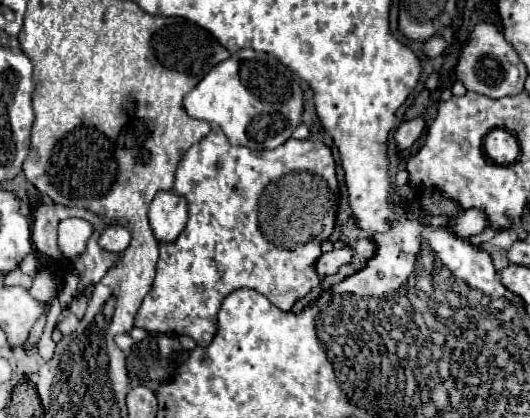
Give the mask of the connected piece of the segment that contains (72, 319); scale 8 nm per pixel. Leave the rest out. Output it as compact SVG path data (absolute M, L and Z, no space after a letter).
M63 308L63 312L61 312L55 328L61 330L61 334L71 334L71 332L77 328L77 322L79 322L77 316L75 316L69 308Z

